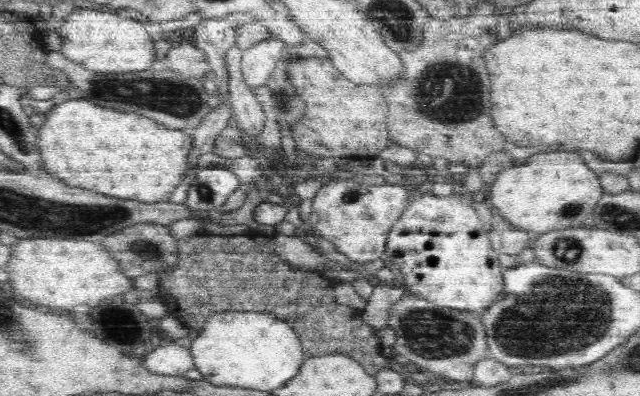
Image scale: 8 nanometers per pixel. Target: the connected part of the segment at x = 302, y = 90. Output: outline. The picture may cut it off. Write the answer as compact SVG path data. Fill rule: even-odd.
M299 58L291 59L291 63L286 67L289 82L295 86L296 93L306 99L305 115L301 118L301 123L307 127L293 127L288 133L295 137L290 137L295 142L296 151L305 151L312 157L333 157L333 155L353 155L353 157L373 157L379 155L385 147L392 145L392 139L387 131L385 119L388 108L384 93L381 87L361 87L345 79L340 71L335 69L330 58Z

